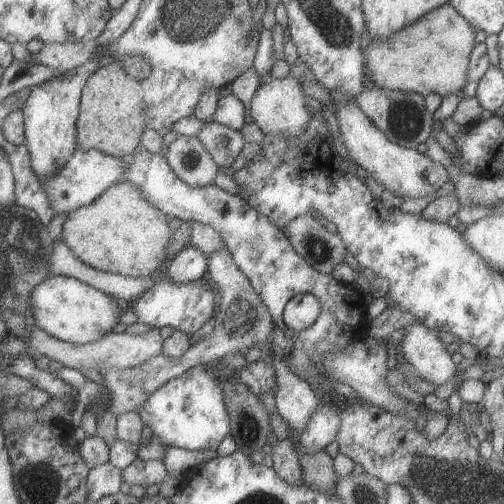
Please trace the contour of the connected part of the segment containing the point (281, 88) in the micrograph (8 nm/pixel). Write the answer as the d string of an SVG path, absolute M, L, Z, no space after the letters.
M280 70L267 84L257 87L250 101L249 114L253 118L252 122L264 135L284 134L287 138L299 136L312 117L304 99L305 95L299 81L286 76Z

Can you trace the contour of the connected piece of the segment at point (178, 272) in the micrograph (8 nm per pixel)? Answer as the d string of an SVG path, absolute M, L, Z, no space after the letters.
M189 244L164 267L166 276L175 283L197 280L207 275L207 255Z

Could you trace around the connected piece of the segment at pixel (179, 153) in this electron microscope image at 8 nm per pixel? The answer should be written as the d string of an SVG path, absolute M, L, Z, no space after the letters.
M179 135L163 150L173 174L192 187L213 185L221 173L211 154L195 137Z

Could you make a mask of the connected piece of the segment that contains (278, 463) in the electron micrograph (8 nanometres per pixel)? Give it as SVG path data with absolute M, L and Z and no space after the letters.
M289 438L277 439L271 448L272 468L275 472L291 486L301 484L302 474L299 458L293 448L293 442Z

